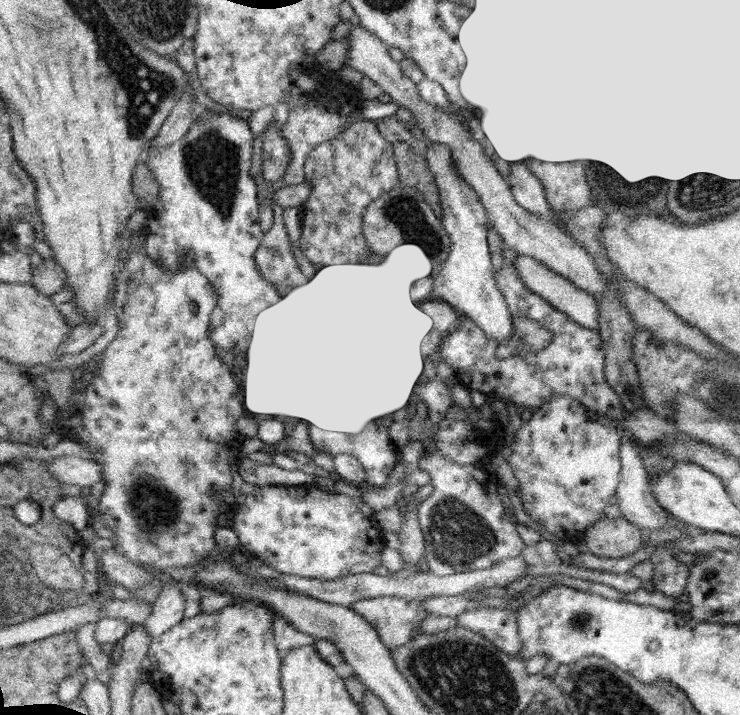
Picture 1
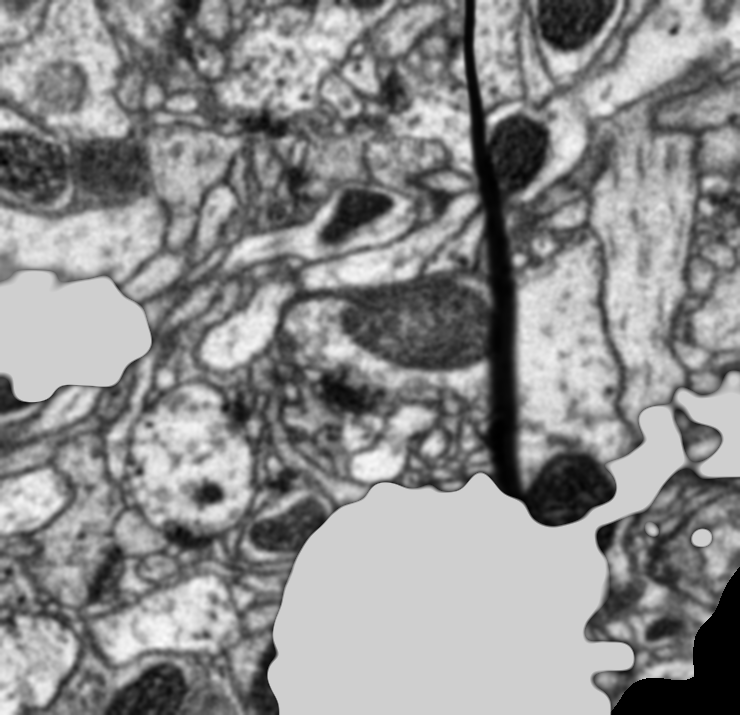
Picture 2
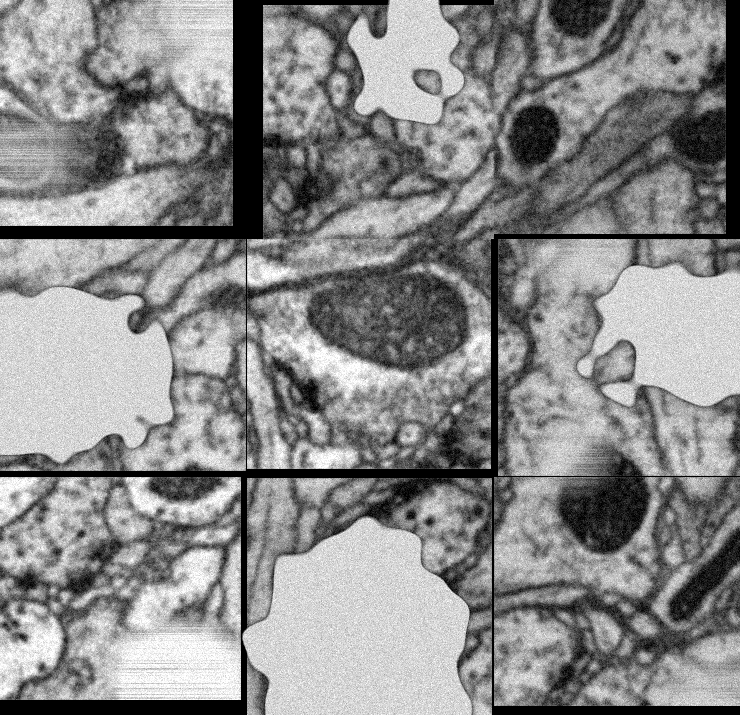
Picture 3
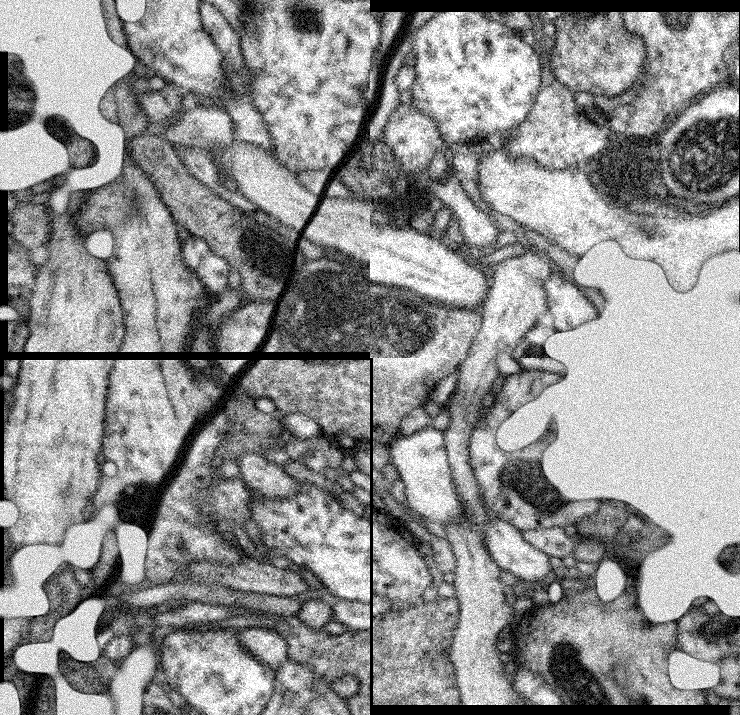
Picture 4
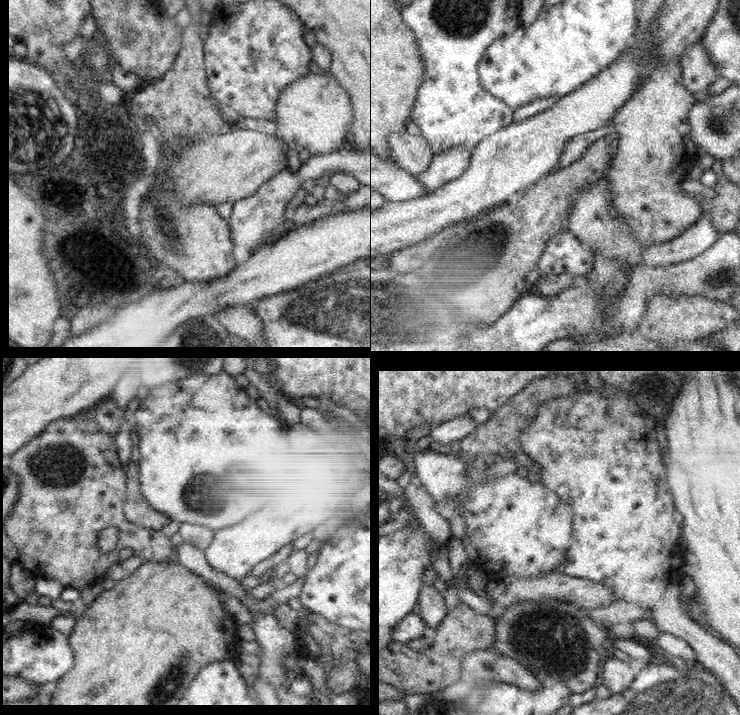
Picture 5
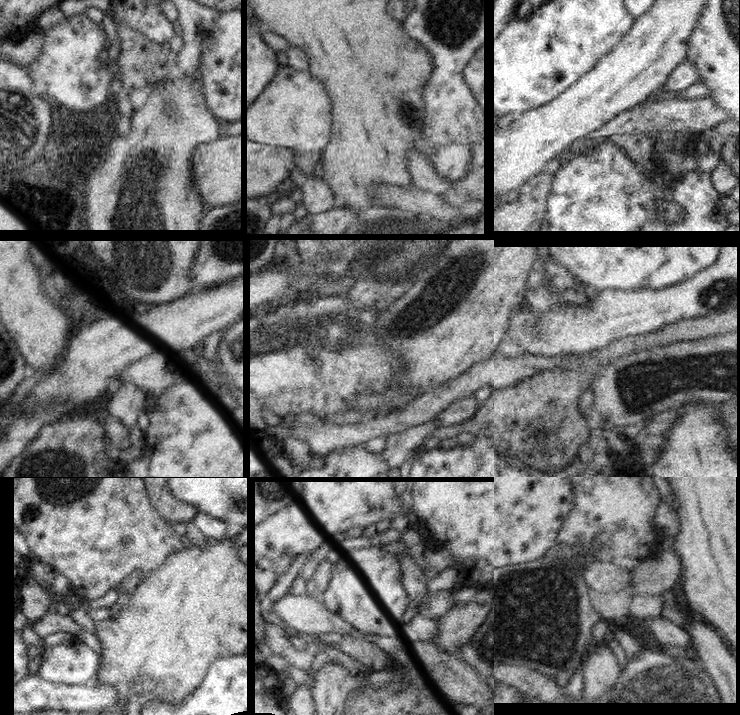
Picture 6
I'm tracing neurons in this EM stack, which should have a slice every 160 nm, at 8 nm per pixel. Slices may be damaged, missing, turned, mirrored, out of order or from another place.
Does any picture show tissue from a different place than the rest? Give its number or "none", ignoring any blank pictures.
none

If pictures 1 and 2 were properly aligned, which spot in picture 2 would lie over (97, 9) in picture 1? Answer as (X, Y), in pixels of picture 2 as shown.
(624, 12)

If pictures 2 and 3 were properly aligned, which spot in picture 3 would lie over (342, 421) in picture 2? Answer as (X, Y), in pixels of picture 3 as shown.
(319, 415)

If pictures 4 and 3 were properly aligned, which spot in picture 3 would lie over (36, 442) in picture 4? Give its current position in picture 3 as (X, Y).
(720, 434)

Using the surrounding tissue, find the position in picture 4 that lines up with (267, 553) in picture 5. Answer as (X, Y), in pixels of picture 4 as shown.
(474, 552)

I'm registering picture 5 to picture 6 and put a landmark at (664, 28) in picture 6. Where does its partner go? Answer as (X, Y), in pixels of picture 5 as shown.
(667, 28)

